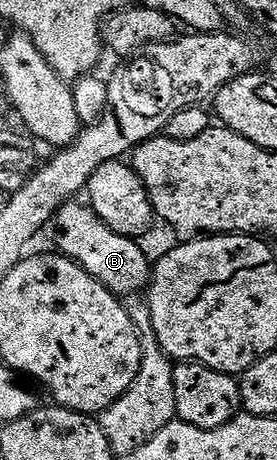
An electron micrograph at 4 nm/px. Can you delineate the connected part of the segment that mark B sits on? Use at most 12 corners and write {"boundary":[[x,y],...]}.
{"boundary":[[62,204],[57,246],[114,296],[131,298],[152,261],[89,206]]}

